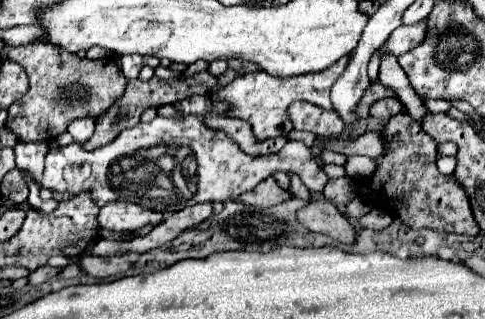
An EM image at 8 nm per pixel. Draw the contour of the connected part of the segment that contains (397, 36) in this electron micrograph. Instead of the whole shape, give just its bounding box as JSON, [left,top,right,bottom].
[383,19,429,57]

